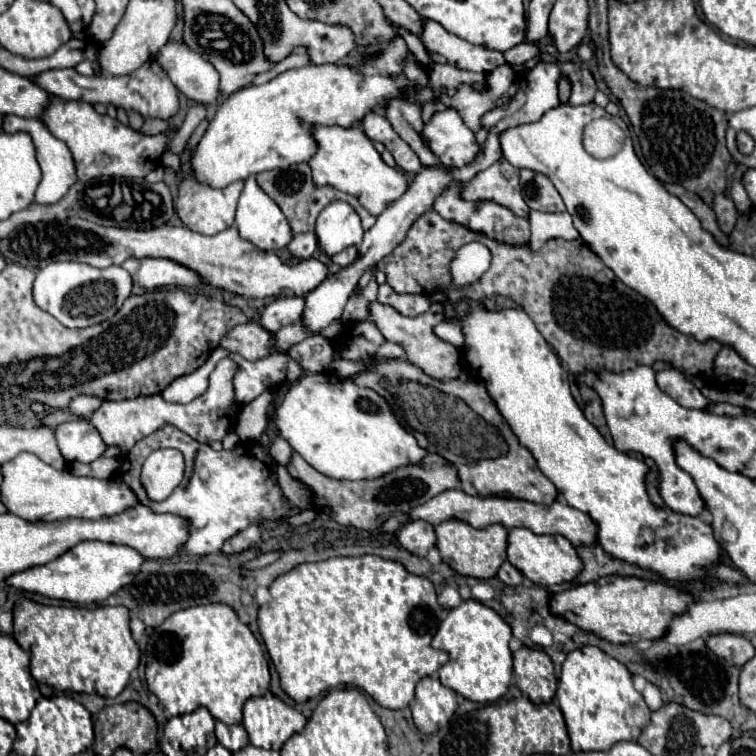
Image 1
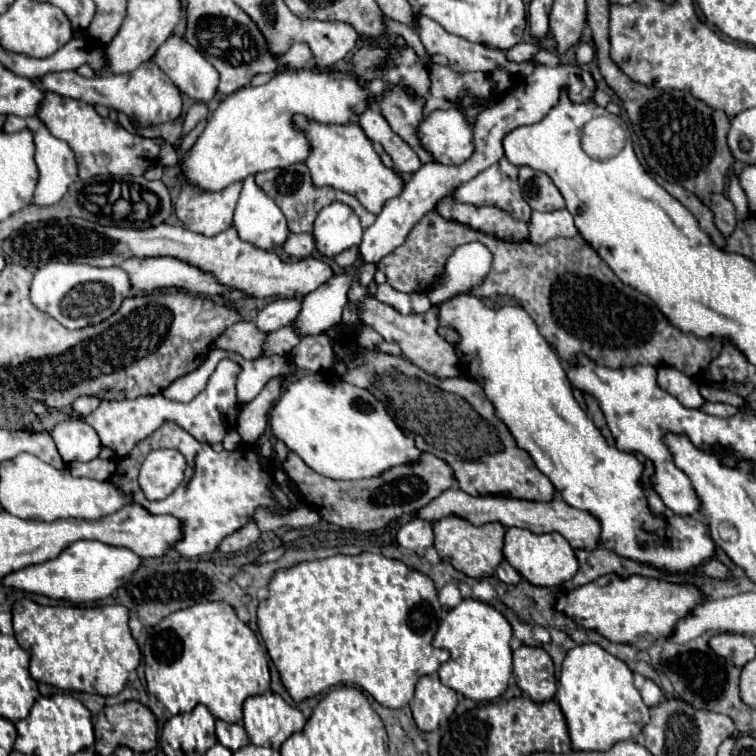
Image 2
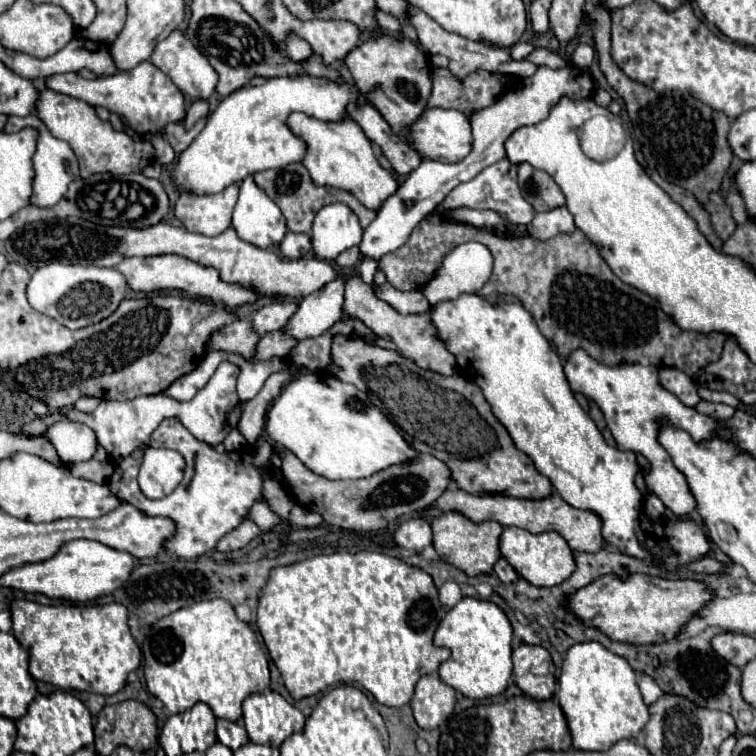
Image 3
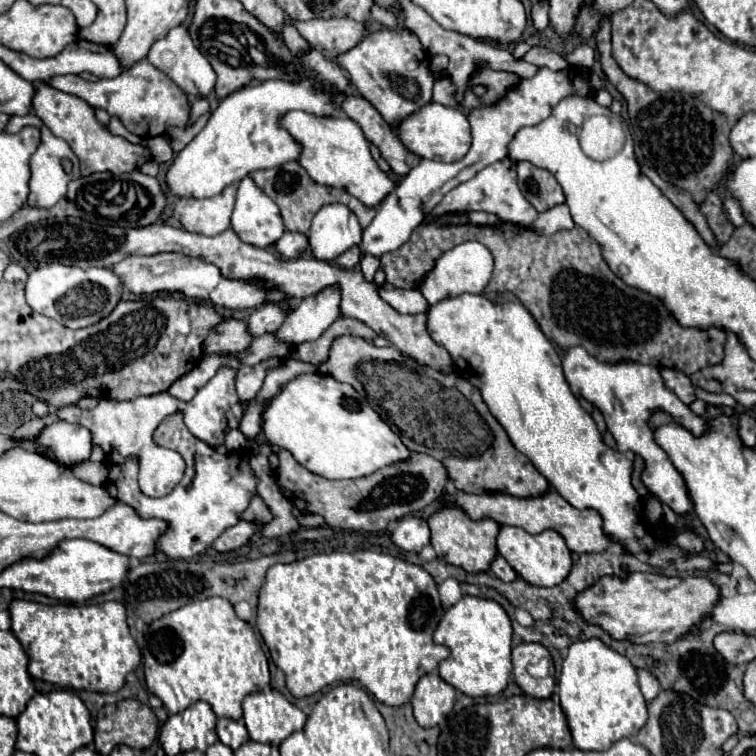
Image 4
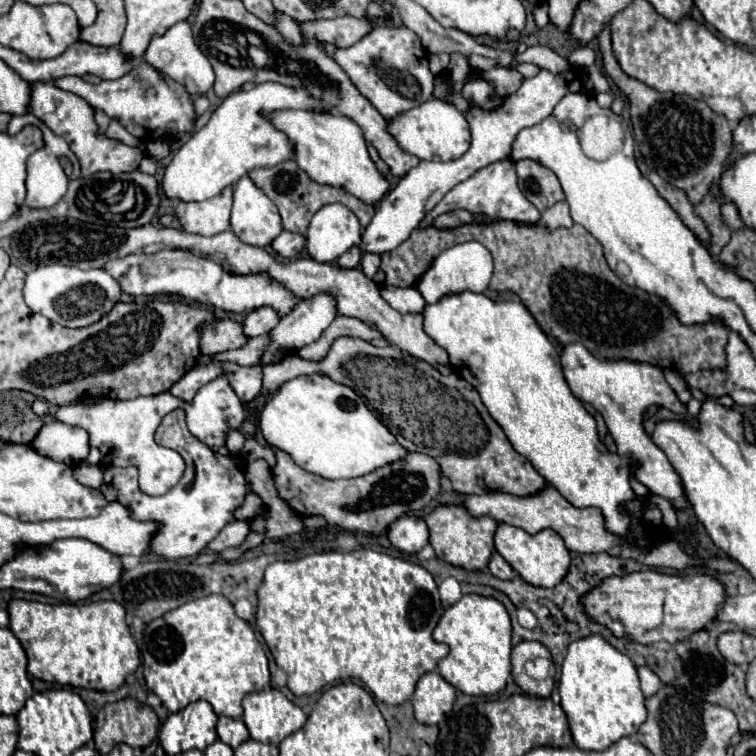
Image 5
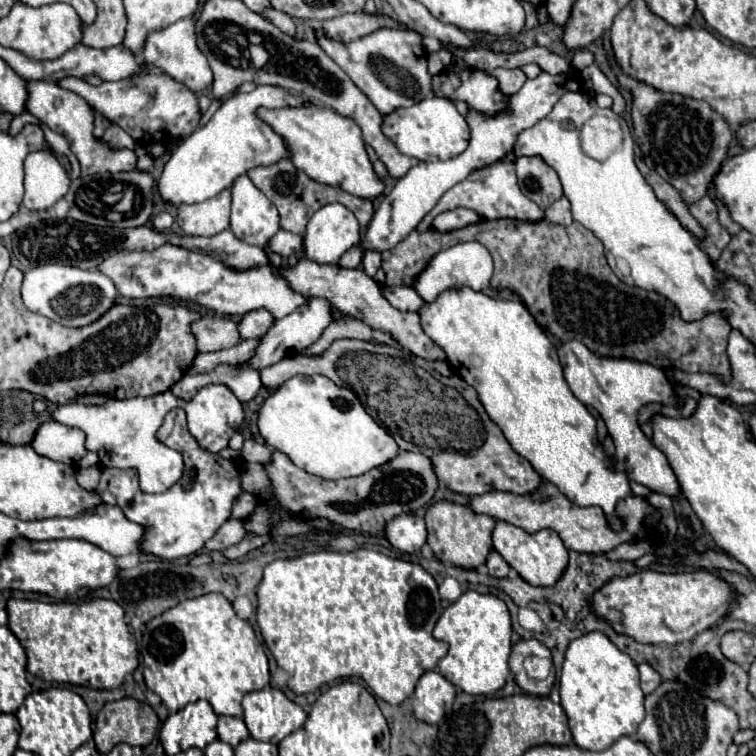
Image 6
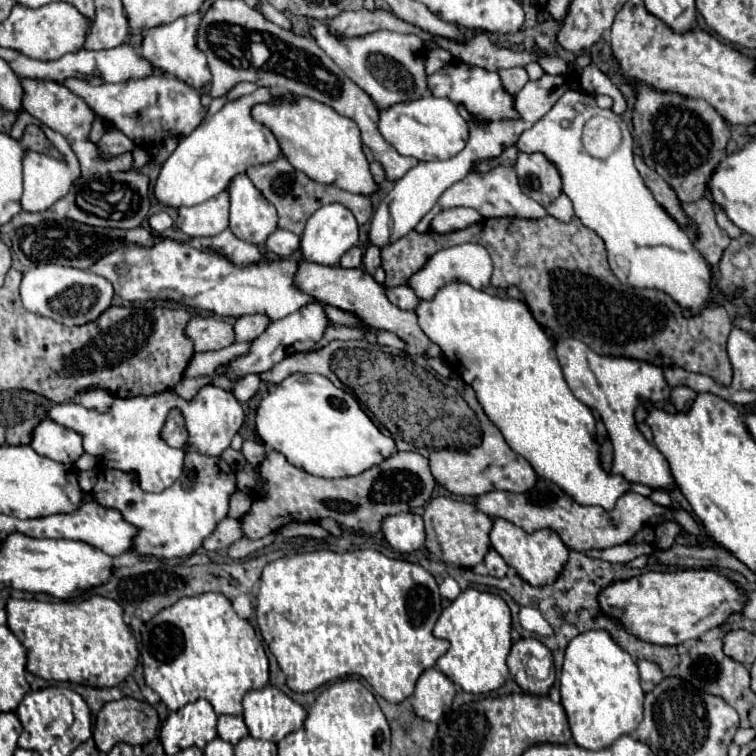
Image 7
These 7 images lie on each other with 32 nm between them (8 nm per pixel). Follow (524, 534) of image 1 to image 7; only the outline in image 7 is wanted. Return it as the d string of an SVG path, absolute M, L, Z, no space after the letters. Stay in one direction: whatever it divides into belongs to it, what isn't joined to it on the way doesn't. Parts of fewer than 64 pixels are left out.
M494 518L494 526L490 530L490 544L506 560L506 564L512 566L518 572L518 576L532 586L552 584L552 580L556 580L556 576L560 574L564 560L568 560L568 552L570 552L568 546L560 540L560 536L550 528L542 528L528 534L520 526L504 518Z

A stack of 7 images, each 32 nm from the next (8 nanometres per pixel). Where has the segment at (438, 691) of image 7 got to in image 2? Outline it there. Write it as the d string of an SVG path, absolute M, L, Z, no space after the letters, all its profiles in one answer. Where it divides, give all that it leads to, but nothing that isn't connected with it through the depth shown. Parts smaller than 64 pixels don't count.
M438 674L422 676L416 684L416 694L410 702L416 726L424 732L436 730L456 708L456 692L444 686Z

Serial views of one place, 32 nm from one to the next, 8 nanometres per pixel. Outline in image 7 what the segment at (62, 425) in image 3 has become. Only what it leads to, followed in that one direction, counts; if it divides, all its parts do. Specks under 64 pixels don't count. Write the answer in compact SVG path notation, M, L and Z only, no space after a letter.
M42 420L36 426L30 446L40 456L52 458L62 464L74 464L74 460L84 454L80 436L76 436L76 432L56 424L52 420Z

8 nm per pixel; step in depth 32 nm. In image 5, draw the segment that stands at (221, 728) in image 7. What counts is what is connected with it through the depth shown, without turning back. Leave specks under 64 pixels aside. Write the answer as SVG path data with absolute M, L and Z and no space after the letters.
M220 716L218 718L218 726L216 726L218 738L224 740L224 744L236 748L238 744L242 744L244 740L250 738L246 724L240 718L228 718L228 716Z

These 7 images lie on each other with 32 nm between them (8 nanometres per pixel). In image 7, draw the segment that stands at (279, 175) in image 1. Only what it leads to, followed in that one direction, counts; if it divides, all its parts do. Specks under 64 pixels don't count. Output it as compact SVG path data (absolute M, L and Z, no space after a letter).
M280 156L276 158L274 162L268 162L268 164L258 164L258 166L252 166L246 170L248 178L252 180L252 184L264 194L264 198L276 208L278 212L278 228L284 228L284 230L290 230L294 232L296 236L302 234L304 226L306 226L306 220L324 204L332 204L332 202L340 202L344 204L352 214L354 218L358 220L360 226L364 226L368 222L368 218L372 216L372 204L370 204L370 198L368 196L362 196L362 194L352 194L352 192L346 192L346 190L340 190L336 186L328 186L328 184L320 184L320 182L314 182L310 180L304 172L296 170L290 166L290 162Z

